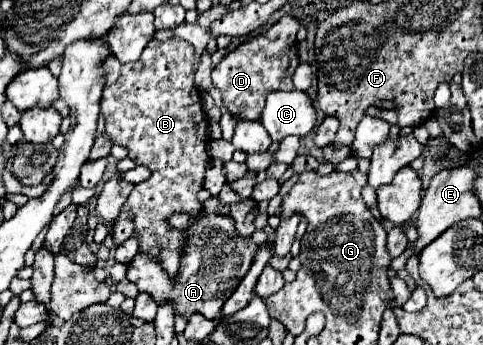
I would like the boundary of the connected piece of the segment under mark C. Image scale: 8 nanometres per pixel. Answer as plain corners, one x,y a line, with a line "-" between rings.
271,92
261,114
269,136
281,142
285,136
307,136
317,124
317,112
305,92

